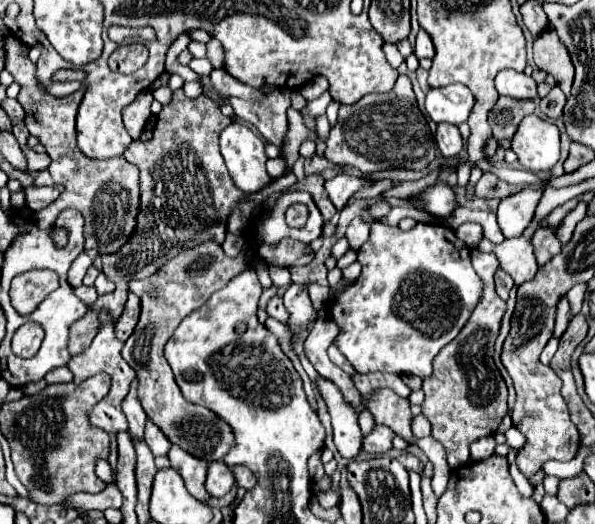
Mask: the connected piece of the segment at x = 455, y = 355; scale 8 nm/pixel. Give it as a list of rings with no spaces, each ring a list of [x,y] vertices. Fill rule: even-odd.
[[[472,250],[472,266],[484,282],[484,294],[460,334],[438,352],[434,358],[434,374],[424,380],[422,386],[426,394],[421,405],[422,414],[432,424],[432,438],[444,446],[450,468],[466,464],[470,458],[470,444],[482,436],[496,434],[508,412],[506,384],[492,360],[494,342],[500,334],[500,322],[506,312],[506,302],[494,292],[494,274],[500,264],[496,254]]]

